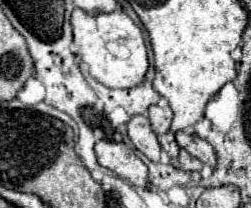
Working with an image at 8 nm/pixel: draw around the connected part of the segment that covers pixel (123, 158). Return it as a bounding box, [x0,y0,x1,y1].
[96,138,148,190]

